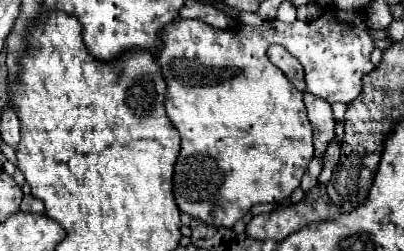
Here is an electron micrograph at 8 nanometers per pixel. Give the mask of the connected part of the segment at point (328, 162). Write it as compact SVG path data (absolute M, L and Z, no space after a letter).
M333 139L323 157L323 171L319 175L319 183L327 183L331 179L331 173L333 173L333 167L337 165L337 161L339 161L339 143Z

